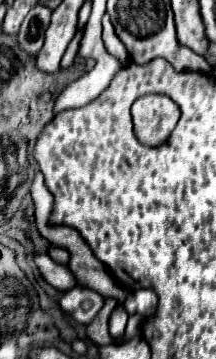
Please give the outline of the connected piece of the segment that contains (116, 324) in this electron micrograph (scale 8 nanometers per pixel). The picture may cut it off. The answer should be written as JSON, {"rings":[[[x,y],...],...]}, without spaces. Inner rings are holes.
{"rings":[[[115,308],[115,310],[111,312],[111,318],[109,318],[109,332],[111,332],[111,336],[113,336],[113,338],[123,336],[128,318],[129,314],[123,314],[123,316],[119,314],[119,308]]]}

